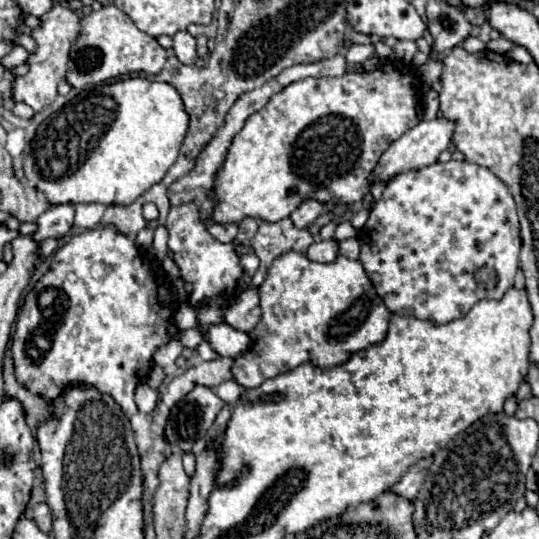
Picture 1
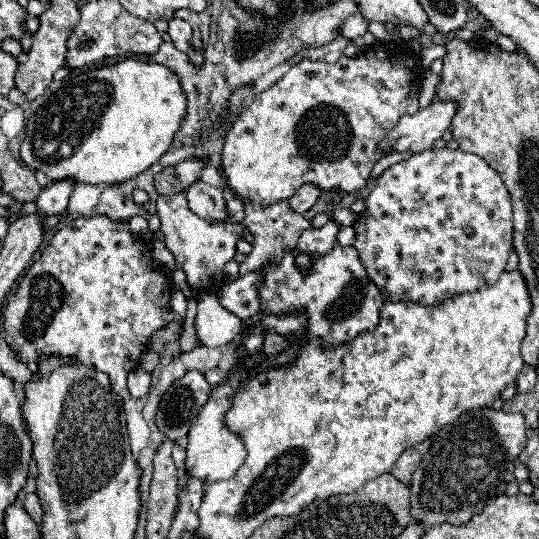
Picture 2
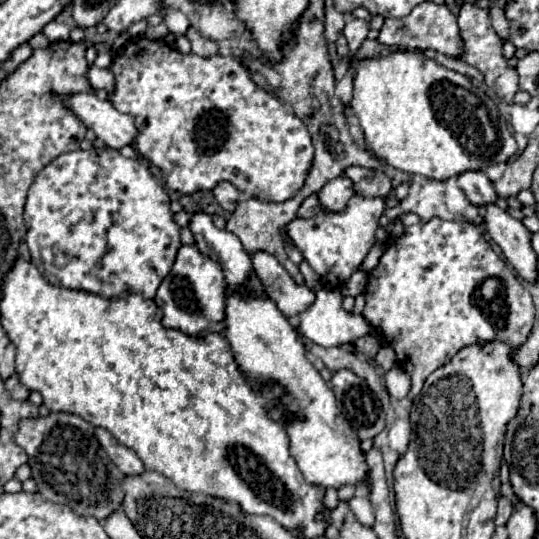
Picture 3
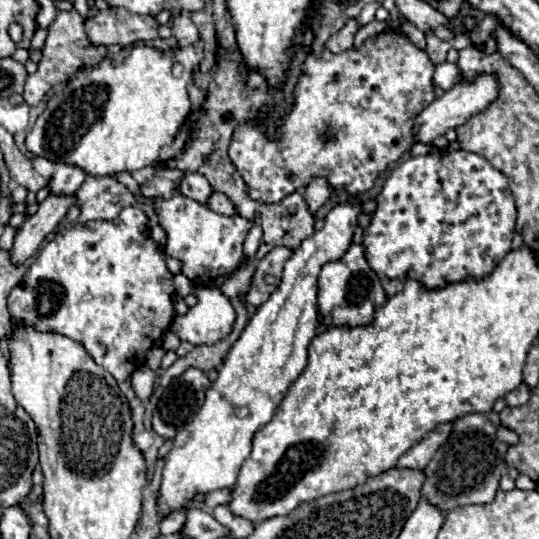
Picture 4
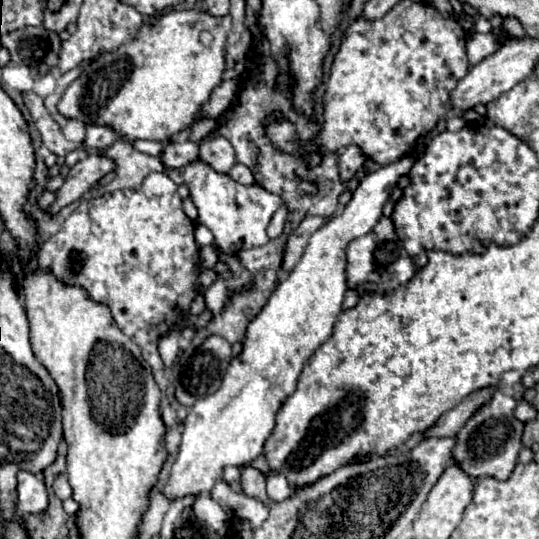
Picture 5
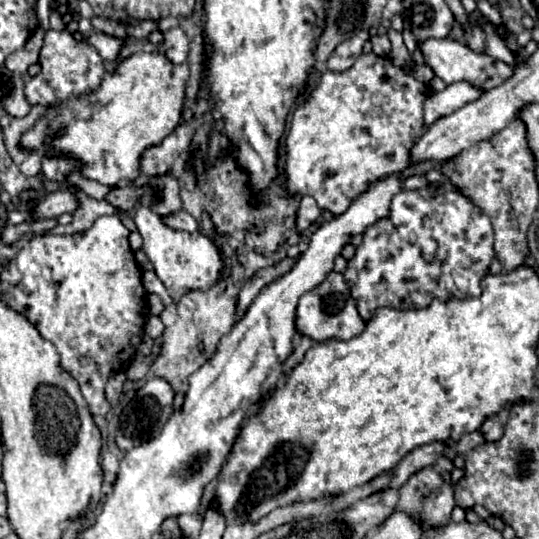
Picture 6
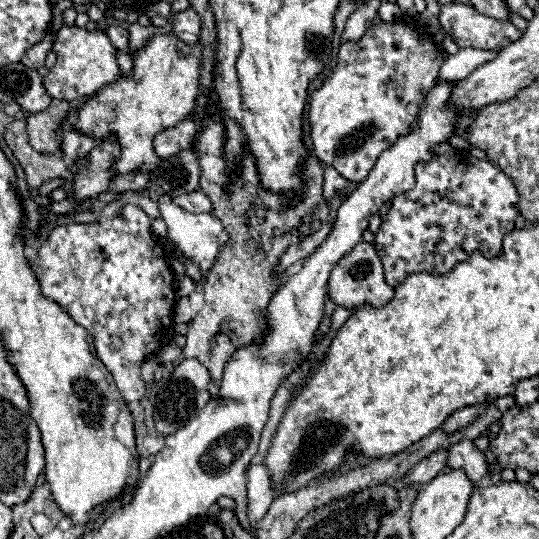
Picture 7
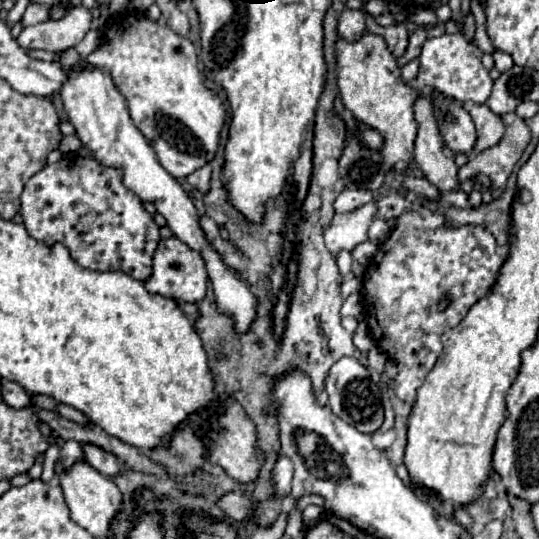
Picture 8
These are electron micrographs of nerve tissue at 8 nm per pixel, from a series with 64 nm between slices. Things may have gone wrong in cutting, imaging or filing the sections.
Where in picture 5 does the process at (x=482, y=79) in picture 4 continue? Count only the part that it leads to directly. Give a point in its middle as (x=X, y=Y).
(x=497, y=74)

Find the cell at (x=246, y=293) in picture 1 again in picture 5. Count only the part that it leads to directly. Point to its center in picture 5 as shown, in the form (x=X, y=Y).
(x=297, y=242)

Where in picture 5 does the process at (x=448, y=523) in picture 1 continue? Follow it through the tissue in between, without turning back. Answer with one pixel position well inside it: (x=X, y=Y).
(x=488, y=446)

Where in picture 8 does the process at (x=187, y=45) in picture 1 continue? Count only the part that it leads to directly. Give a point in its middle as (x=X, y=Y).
(x=351, y=24)

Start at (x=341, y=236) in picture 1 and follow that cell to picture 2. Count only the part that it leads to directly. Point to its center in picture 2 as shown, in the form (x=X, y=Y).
(x=343, y=217)

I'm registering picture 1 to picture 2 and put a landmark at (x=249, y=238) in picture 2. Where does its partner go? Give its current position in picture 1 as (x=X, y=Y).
(x=257, y=251)

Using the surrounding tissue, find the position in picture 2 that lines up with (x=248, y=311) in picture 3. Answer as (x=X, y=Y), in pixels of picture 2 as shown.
(x=290, y=311)

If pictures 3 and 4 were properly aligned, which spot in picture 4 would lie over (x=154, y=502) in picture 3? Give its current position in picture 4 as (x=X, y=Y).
(x=384, y=502)

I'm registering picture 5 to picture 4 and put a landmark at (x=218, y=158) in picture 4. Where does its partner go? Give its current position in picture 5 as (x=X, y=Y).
(x=246, y=129)

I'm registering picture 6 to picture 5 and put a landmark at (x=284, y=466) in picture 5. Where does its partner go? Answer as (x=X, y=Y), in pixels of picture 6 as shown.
(x=220, y=516)

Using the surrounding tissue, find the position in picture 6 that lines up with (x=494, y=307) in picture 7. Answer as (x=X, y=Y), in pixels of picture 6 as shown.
(x=464, y=344)

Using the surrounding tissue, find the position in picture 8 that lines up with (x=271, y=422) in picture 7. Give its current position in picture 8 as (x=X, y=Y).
(x=267, y=422)

